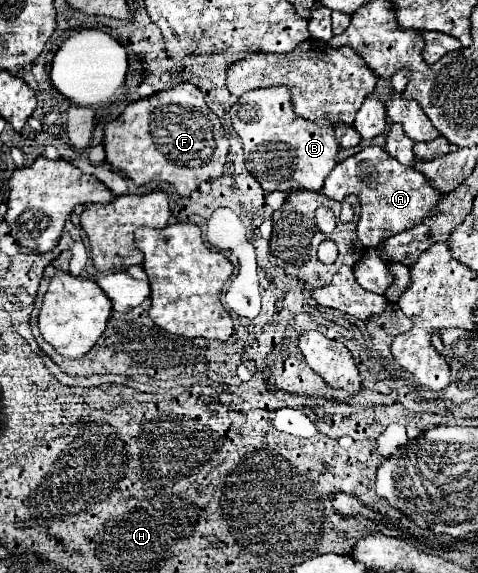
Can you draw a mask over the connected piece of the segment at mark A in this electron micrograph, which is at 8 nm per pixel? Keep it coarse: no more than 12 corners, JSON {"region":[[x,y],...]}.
{"region":[[372,145],[340,161],[322,193],[356,195],[368,247],[420,223],[442,197]]}

